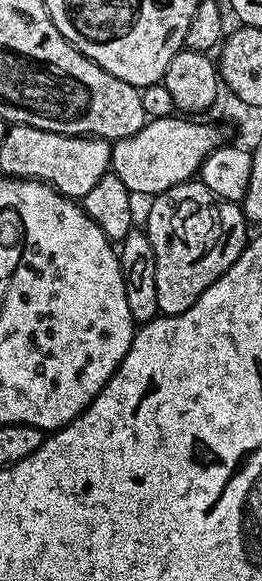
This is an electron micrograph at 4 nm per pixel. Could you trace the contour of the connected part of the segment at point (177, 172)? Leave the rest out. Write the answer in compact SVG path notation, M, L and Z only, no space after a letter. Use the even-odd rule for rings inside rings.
M171 114L166 117L150 118L136 132L127 138L119 138L110 148L110 170L120 181L124 188L128 188L131 195L150 194L157 196L175 187L176 184L191 181L200 171L203 160L225 141L223 130L212 124L202 122L206 120L193 120L186 116Z

